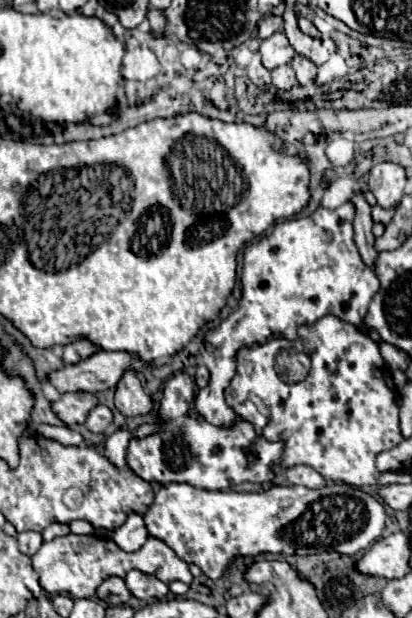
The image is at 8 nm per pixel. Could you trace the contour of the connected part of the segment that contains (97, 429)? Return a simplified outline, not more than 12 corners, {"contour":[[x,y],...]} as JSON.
{"contour":[[99,404],[89,412],[85,426],[95,434],[107,432],[111,410]]}

